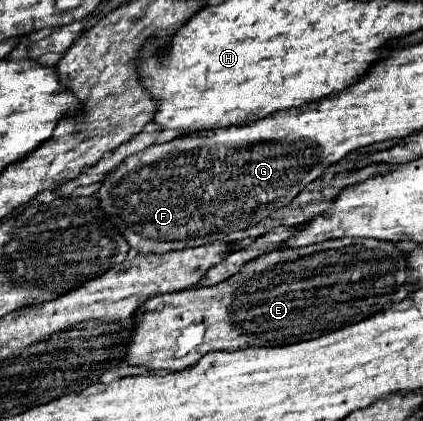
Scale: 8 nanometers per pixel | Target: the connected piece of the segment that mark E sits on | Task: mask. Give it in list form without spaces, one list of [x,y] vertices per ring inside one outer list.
[[[334,239],[298,249],[276,249],[248,261],[236,275],[228,277],[228,281],[206,289],[184,289],[162,295],[164,299],[156,297],[154,301],[146,301],[146,305],[132,317],[136,325],[122,361],[132,367],[154,371],[180,371],[196,365],[200,357],[210,351],[238,351],[308,341],[344,329],[346,325],[358,323],[380,311],[390,301],[390,295],[406,283],[406,269],[404,253],[398,251],[394,243],[376,239]]]

